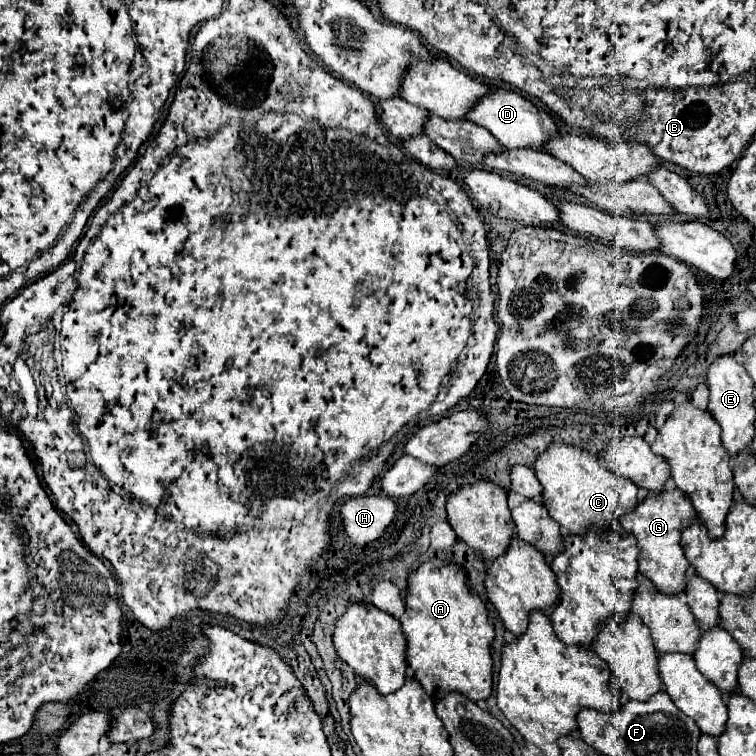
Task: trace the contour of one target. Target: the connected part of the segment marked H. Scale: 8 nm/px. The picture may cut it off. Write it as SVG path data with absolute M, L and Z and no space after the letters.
M386 496L348 498L340 508L346 540L352 544L368 544L376 540L392 522L394 510L394 502Z

